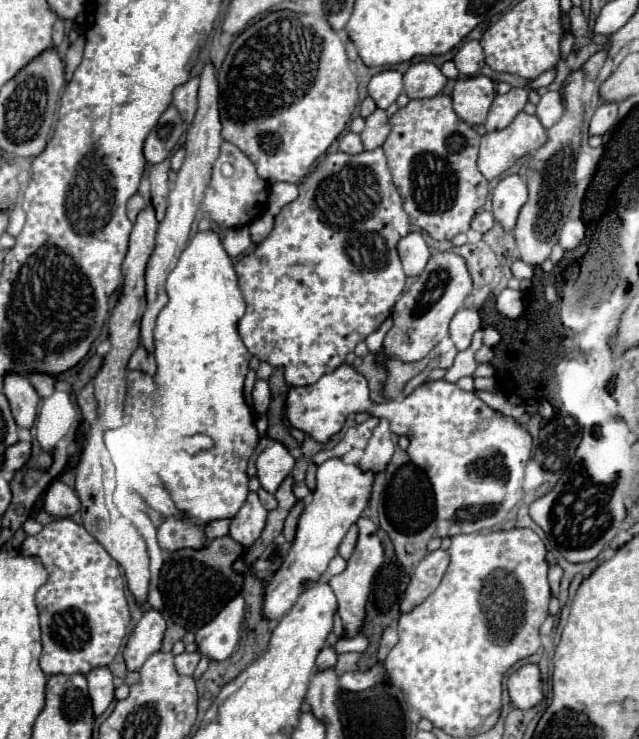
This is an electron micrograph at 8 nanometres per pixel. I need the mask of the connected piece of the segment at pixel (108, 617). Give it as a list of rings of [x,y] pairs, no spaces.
[[[71,518],[53,520],[35,536],[27,536],[17,548],[21,556],[35,558],[49,574],[47,584],[37,590],[37,608],[41,616],[41,670],[45,674],[87,674],[95,666],[107,666],[121,648],[121,642],[127,634],[131,622],[127,598],[125,598],[125,580],[121,576],[119,564],[107,554],[107,550],[77,522]]]

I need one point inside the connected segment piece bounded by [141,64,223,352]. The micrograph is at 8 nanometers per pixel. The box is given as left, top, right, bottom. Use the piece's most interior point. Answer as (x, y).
(204, 139)

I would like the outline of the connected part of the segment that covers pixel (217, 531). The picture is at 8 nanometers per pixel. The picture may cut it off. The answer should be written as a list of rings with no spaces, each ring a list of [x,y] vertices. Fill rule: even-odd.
[[[215,520],[211,524],[207,524],[207,538],[221,538],[227,536],[227,528],[229,528],[231,520]]]

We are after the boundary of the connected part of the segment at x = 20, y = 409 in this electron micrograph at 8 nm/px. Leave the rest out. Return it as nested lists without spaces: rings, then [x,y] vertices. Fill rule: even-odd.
[[[7,376],[3,394],[11,404],[11,412],[19,428],[31,428],[37,416],[39,396],[25,376]]]

